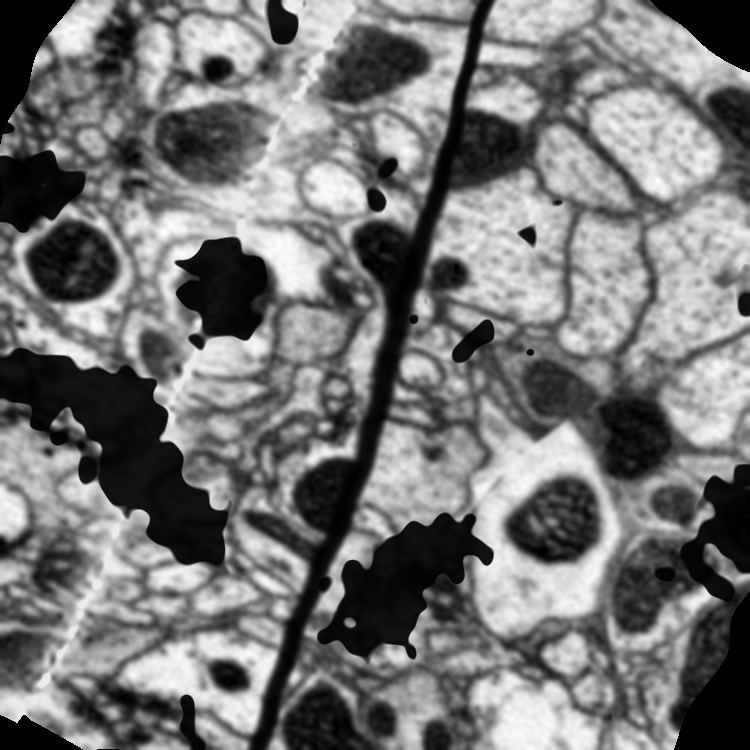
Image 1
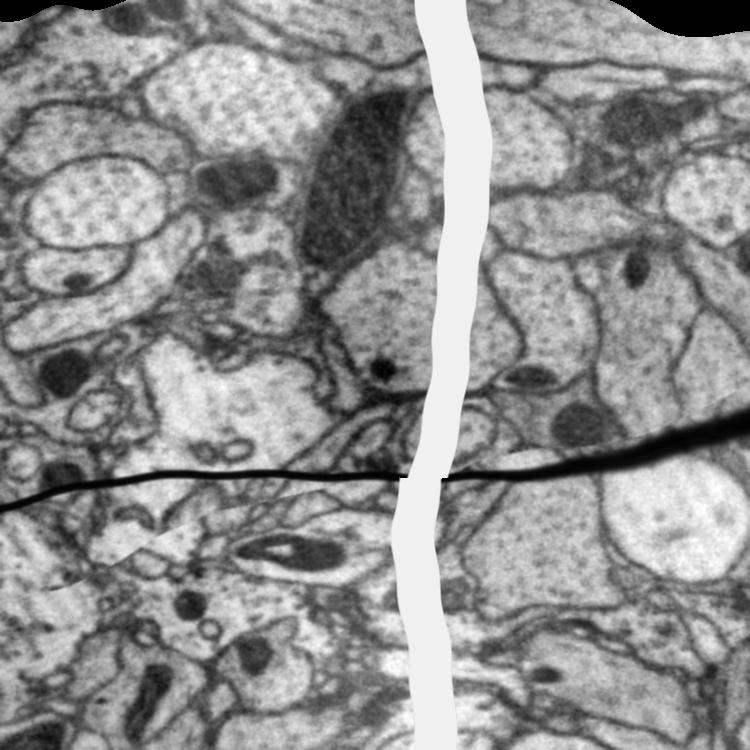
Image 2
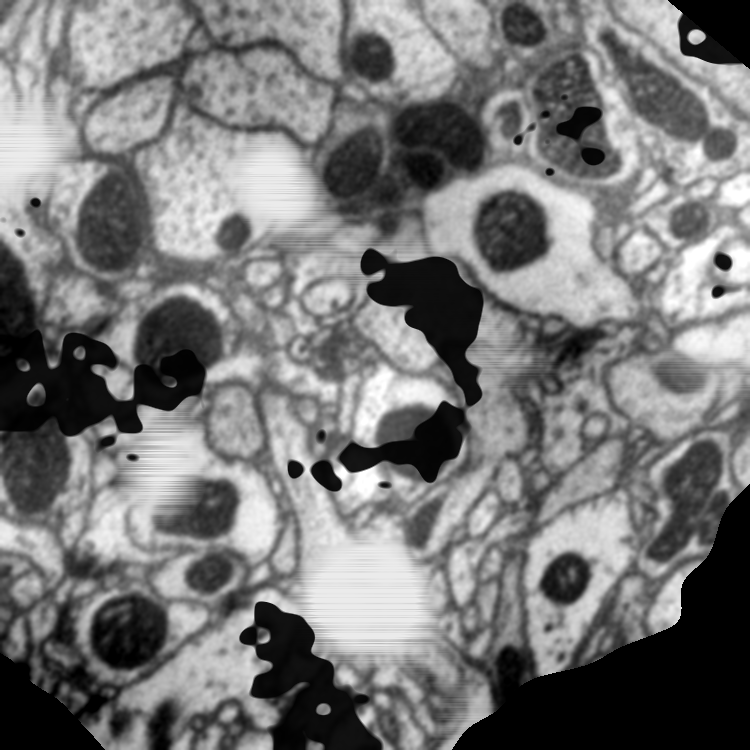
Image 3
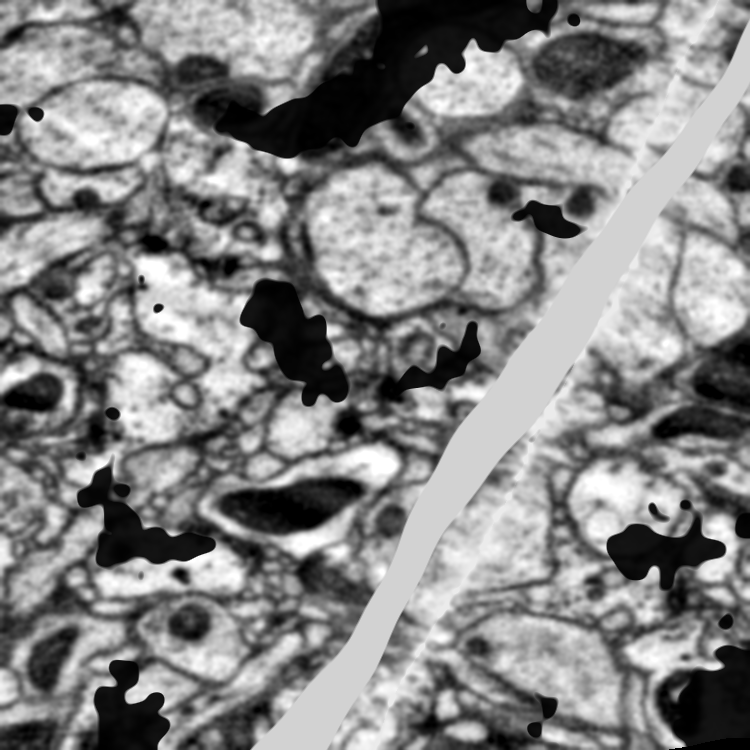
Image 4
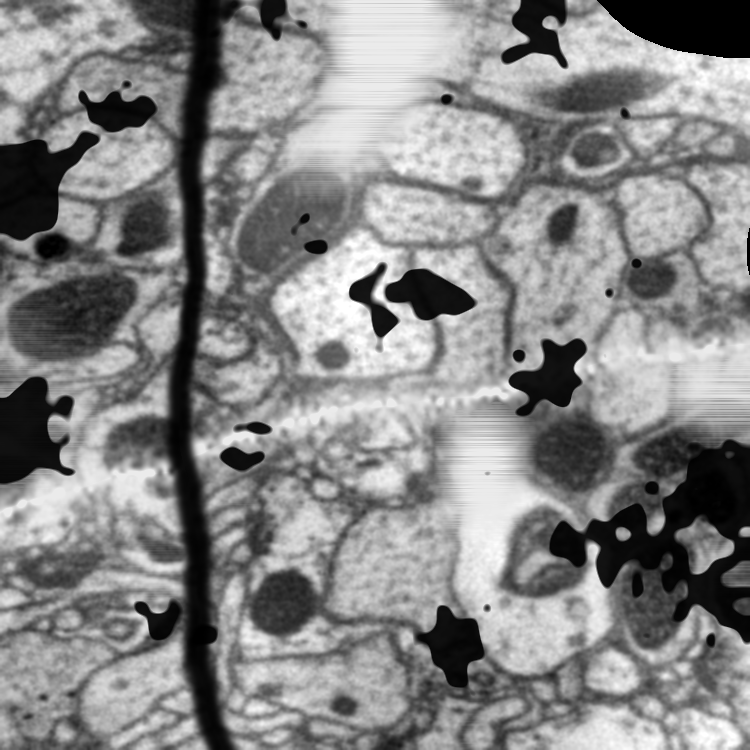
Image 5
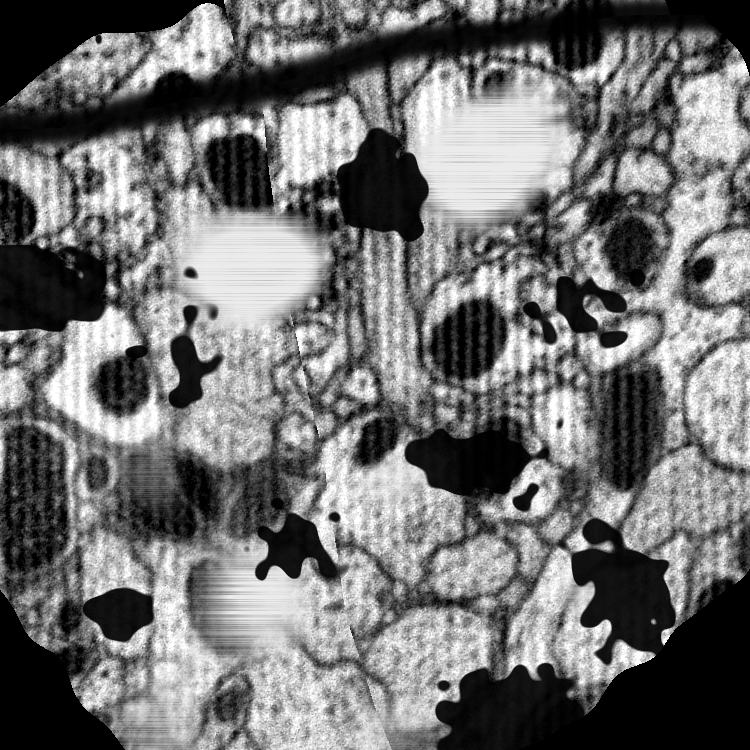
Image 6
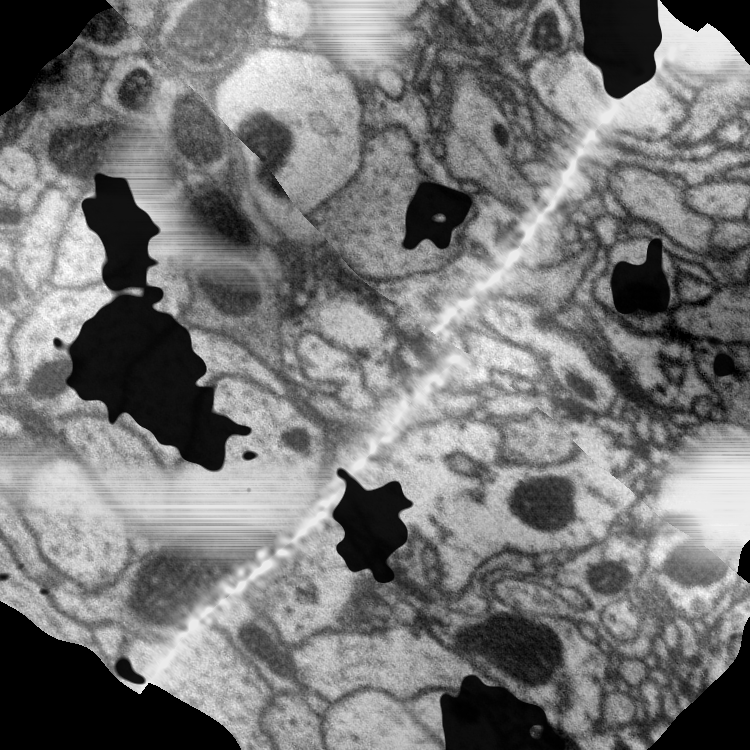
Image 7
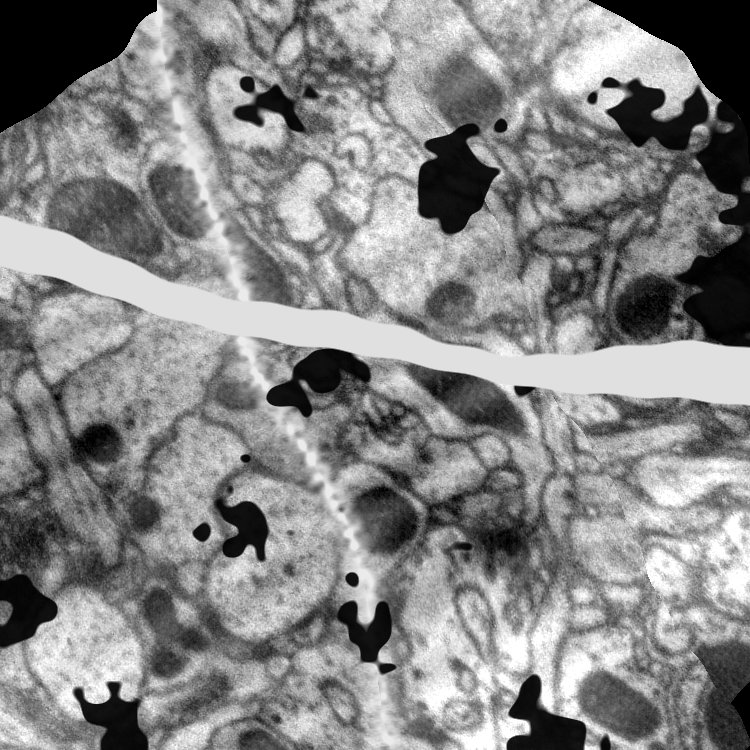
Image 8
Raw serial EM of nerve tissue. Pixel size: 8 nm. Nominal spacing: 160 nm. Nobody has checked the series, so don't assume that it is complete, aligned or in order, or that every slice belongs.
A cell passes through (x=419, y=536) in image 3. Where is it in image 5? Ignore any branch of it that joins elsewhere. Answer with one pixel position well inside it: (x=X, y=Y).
(x=365, y=688)

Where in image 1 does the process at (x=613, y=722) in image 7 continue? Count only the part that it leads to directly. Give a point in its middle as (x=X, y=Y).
(x=92, y=142)

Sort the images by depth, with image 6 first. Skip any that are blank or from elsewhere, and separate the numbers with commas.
6, 3, 1, 5, 7, 2, 4, 8

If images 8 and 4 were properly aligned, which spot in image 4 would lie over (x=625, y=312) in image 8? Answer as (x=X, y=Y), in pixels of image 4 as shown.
(x=203, y=618)

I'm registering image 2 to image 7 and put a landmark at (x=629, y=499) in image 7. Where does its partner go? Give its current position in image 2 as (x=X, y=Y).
(x=114, y=525)

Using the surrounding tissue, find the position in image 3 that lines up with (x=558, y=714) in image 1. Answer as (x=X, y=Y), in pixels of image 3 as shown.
(x=697, y=260)

